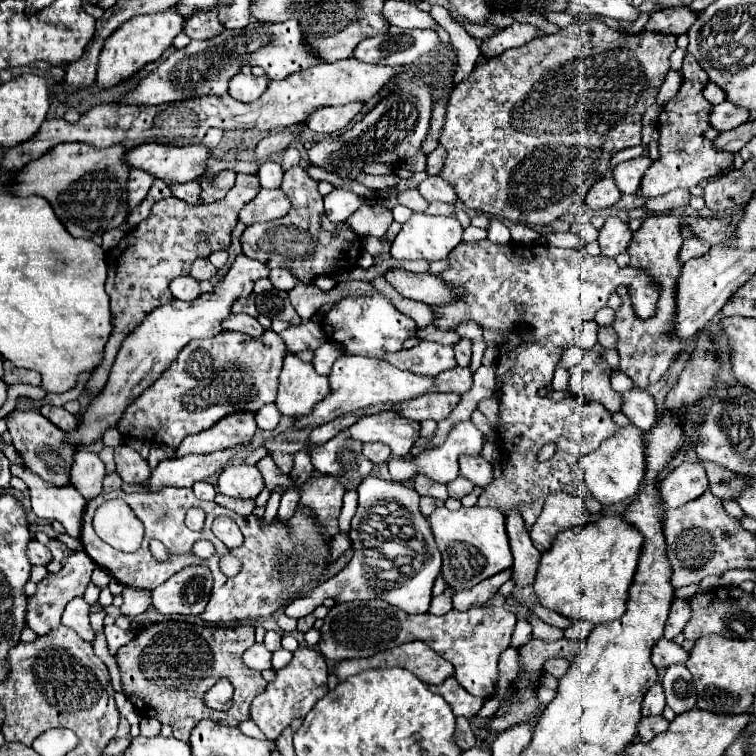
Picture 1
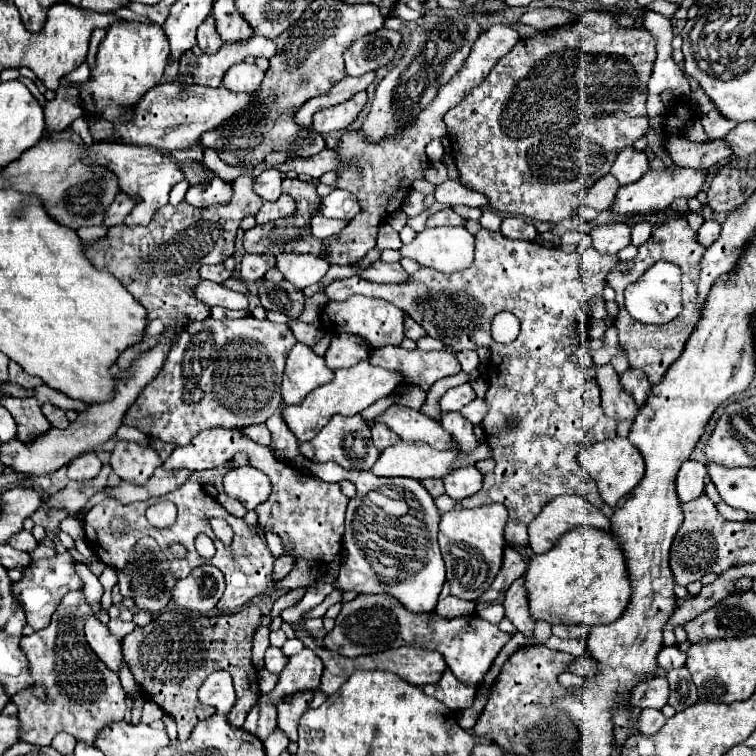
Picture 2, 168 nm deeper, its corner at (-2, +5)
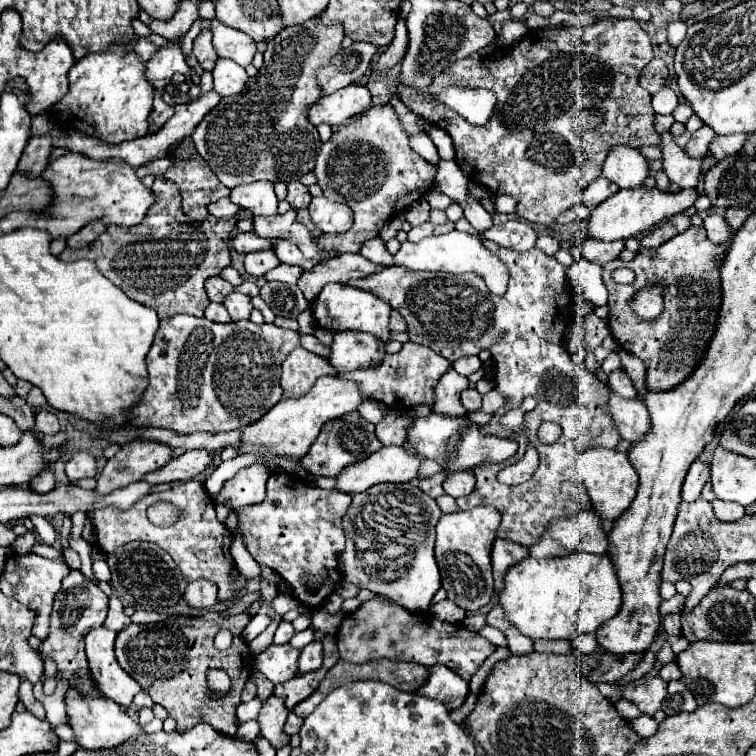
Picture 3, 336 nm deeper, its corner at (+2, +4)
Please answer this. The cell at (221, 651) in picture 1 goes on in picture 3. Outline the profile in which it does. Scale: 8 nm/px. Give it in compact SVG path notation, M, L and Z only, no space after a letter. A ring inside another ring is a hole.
M206 612L204 616L172 616L162 624L130 624L122 632L118 632L114 650L116 660L124 672L128 672L142 688L150 694L150 698L164 706L168 714L176 720L176 730L186 732L192 726L206 722L216 732L234 736L238 730L236 724L236 708L240 704L240 694L244 690L246 680L252 672L252 654L248 644L242 640L242 630L250 622L246 612L230 618L222 618L218 612ZM218 630L230 630L234 634L234 642L228 650L218 650L214 646L214 636ZM210 668L222 668L228 672L232 680L232 690L226 698L212 700L206 692L206 672Z

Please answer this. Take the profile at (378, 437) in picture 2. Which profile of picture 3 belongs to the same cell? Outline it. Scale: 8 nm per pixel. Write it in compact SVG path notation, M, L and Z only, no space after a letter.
M390 410L378 424L376 424L376 436L384 446L396 444L402 446L406 442L406 430L412 426L414 418L408 412L396 412Z

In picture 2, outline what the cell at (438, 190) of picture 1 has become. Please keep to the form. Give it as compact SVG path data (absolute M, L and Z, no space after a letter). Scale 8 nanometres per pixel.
M446 179L444 183L436 185L434 197L436 197L438 203L452 205L452 207L456 207L456 205L466 205L466 207L484 207L484 205L488 205L488 201L480 193L464 189L464 185L456 179Z

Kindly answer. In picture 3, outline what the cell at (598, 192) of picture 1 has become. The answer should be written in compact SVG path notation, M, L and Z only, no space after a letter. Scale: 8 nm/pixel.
M600 176L600 178L596 178L592 184L588 184L588 188L584 190L584 194L582 194L582 204L584 204L586 208L594 210L600 202L604 202L604 200L610 198L610 196L614 196L618 190L620 190L620 188L618 188L614 182L610 182L608 178Z

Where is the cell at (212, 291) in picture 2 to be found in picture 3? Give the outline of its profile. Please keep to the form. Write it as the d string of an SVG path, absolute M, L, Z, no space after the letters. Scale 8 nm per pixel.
M232 292L230 296L226 296L224 306L226 306L226 310L228 310L232 322L238 322L238 320L246 320L246 318L250 318L252 308L254 308L252 302L250 302L250 298L244 296L244 294L240 294L240 292Z

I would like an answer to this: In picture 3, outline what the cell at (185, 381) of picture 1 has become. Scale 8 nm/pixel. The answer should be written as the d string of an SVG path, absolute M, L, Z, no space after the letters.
M180 314L170 322L160 322L156 340L148 352L150 386L138 408L130 412L130 424L136 428L168 428L178 434L192 432L228 432L240 430L260 420L274 404L282 400L280 366L288 352L300 346L298 332L278 328L274 324L254 324L250 320L218 324L206 318Z

